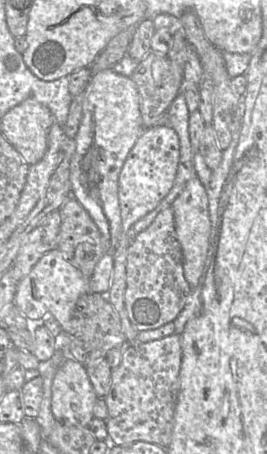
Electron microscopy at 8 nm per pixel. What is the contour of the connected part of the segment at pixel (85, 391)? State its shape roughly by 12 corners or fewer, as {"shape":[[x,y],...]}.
{"shape":[[65,359],[52,383],[51,411],[87,427],[97,398],[86,366]]}

